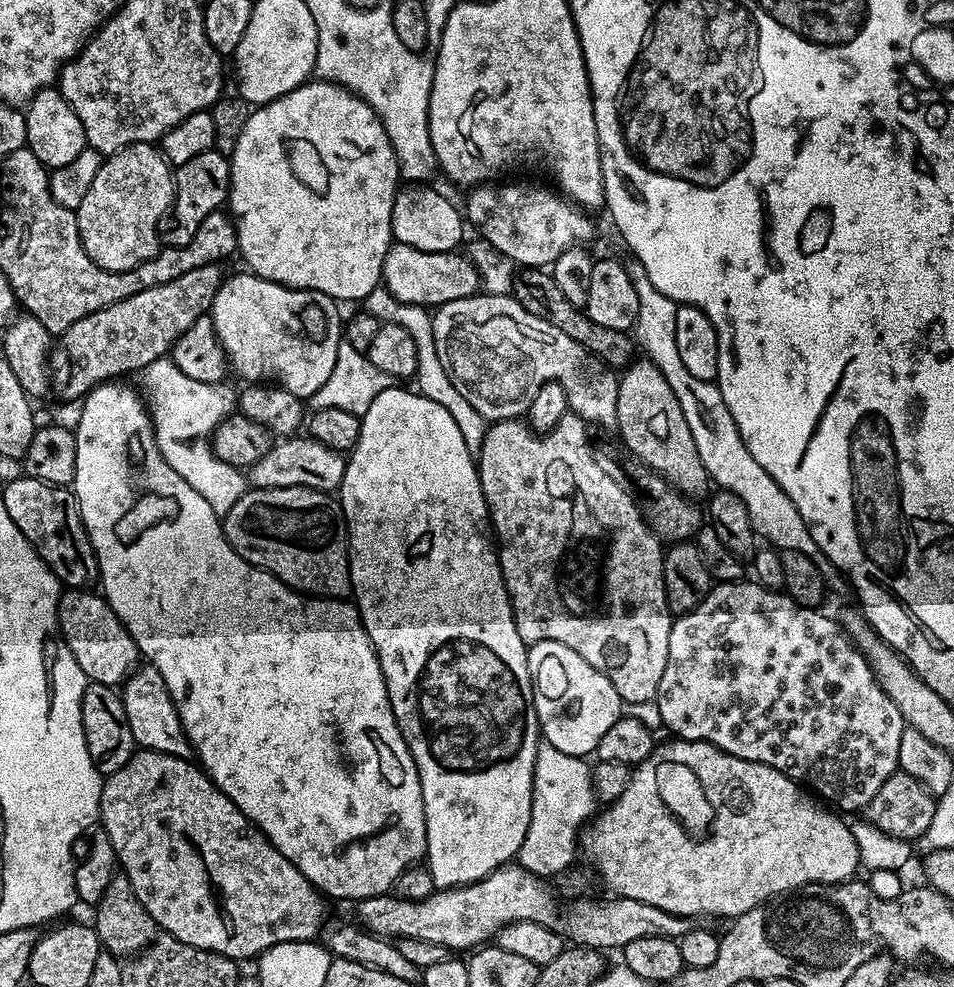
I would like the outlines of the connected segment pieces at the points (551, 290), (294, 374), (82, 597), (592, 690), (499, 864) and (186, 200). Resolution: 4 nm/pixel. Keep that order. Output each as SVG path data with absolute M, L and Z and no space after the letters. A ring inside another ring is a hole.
M521 267L516 274L516 281L512 284L511 295L515 296L517 302L523 308L528 309L535 316L540 316L546 322L550 322L560 332L566 332L572 339L576 340L589 353L595 354L599 359L609 365L624 366L633 359L634 340L629 333L610 330L607 326L598 326L589 318L588 313L576 308L558 290L558 282L554 282L551 271L539 268Z
M232 276L223 281L212 303L210 313L214 330L220 339L220 345L228 355L231 367L248 382L272 382L290 394L309 398L321 391L327 384L330 374L335 370L340 358L342 343L341 305L332 297L321 292L312 292L308 288L287 288L273 280L264 280L261 276Z
M83 588L61 591L56 607L60 637L66 642L70 654L74 654L74 662L82 666L91 683L120 686L136 671L141 654L115 610L99 591L92 591Z
M538 642L528 648L528 668L532 671L532 693L543 739L562 754L587 757L622 715L618 690L586 658L562 642Z
M424 804L428 850L426 867L437 889L474 884L505 867L519 853L530 826L532 804Z
M215 150L190 158L174 172L174 195L170 218L165 219L158 229L161 245L166 248L181 248L198 234L198 226L210 218L210 214L225 207L228 191L232 188L232 166L229 157Z

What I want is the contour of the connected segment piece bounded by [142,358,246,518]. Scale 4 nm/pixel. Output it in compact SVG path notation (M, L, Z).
M171 358L150 362L142 370L143 376L152 431L162 458L166 458L168 465L178 470L178 474L186 478L186 482L190 482L190 486L194 486L194 490L198 490L198 494L202 494L216 515L222 518L232 509L234 502L244 496L246 476L241 469L222 462L212 453L209 437L225 416L233 415L238 404L237 393L231 392L224 382L207 384L186 378Z

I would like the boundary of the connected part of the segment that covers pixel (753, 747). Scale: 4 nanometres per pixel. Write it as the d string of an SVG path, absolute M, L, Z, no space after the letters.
M759 582L748 583L717 583L693 612L673 619L666 670L662 674L662 682L655 698L660 711L660 723L665 729L668 727L672 731L673 737L701 740L714 745L715 748L721 748L731 756L770 766L809 789L817 788L829 800L829 805L837 804L832 806L859 813L878 794L878 790L882 790L882 782L886 782L886 778L890 778L890 774L897 772L900 767L898 745L902 743L902 730L906 726L902 714L898 706L890 700L886 690L876 681L876 675L868 660L837 621L835 624L830 617L823 616L823 611L794 602L787 591L766 588Z

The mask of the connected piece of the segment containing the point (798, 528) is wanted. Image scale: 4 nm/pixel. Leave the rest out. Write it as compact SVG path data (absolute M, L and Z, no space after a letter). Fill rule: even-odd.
M629 259L627 266L628 273L634 282L634 290L638 290L638 318L634 329L635 343L638 345L639 351L641 348L644 351L641 353L647 359L654 361L662 370L666 382L670 382L670 390L674 390L674 398L678 398L678 406L682 406L682 414L686 414L686 426L690 426L690 434L694 434L694 446L698 446L702 466L706 466L711 483L717 489L738 494L738 498L742 498L742 502L746 502L746 510L750 510L750 522L757 537L764 539L765 536L768 539L765 541L769 545L780 550L798 550L798 554L806 554L810 558L810 562L814 562L814 566L818 566L821 570L827 569L829 563L826 554L822 554L818 542L814 542L814 538L810 538L810 530L806 526L802 514L794 506L794 502L790 502L786 490L782 490L782 486L778 486L776 479L770 474L766 474L766 470L762 470L762 466L758 466L758 462L754 462L750 450L744 445L742 434L722 398L719 383L694 378L694 374L690 374L690 370L686 370L686 365L682 363L682 357L678 355L678 345L674 343L674 318L678 307L676 301L662 295L658 286L654 286L654 282L650 282L640 260Z

